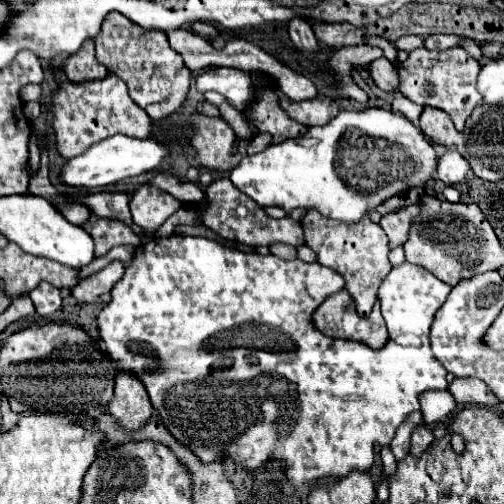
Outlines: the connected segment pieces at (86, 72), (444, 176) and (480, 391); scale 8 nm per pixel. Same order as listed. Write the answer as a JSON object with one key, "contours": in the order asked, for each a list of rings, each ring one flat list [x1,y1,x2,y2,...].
{"contours":[[[85,40,83,48,75,56,69,56,65,60,63,72,75,84,91,82,91,80,103,80,107,76,107,68,103,68,103,64,99,64,95,58,93,40]],[[447,150,439,158,437,178,443,180,445,184,461,184,461,182,465,182,469,172,471,172,469,162,457,150]],[[455,378,449,384,449,392,455,398,457,404,469,406,469,404,483,404,483,406,495,406,499,400,487,390,487,386,477,378]]]}

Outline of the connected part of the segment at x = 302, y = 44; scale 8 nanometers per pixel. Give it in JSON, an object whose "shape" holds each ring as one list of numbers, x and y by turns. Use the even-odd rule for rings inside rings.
{"shape":[[293,18,293,20,289,20,287,30,289,30,289,36,291,36,293,44,299,50,303,50,303,52,315,52,319,48,319,44,315,40,315,34,311,30,311,24,307,20]]}

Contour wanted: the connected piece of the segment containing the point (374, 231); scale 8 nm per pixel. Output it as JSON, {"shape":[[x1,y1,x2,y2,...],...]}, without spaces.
{"shape":[[307,212,301,226,305,232,305,244,317,254,317,260,323,260,321,264,333,268,345,278,345,290,349,290,349,294,355,298,357,312,361,316,369,316,377,290,391,270,387,260,389,244,381,226,373,224,369,218,359,224,339,224,339,220,327,220,319,216,319,212]]}

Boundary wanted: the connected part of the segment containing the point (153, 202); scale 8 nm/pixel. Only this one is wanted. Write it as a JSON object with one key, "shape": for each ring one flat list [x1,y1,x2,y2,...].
{"shape":[[143,186,137,188,129,202,133,222,145,228,147,236,153,236,155,230,175,212,181,208,179,200,169,196,167,192,159,192,159,188]]}

